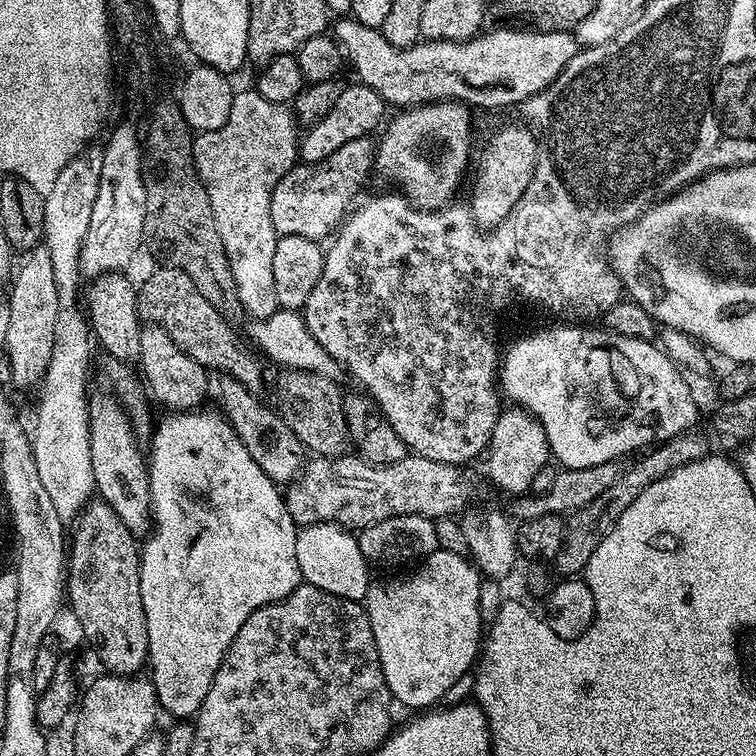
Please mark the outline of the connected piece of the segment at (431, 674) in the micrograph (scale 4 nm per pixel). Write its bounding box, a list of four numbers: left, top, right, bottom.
[366,550,482,710]

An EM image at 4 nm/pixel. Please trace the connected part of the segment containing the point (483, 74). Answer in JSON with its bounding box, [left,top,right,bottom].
[330,18,578,108]

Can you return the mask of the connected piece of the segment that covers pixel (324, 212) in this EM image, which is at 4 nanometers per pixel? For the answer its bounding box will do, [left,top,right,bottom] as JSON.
[270,135,376,242]

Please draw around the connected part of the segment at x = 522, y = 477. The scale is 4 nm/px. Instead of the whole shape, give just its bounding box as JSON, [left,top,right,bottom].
[486,406,550,498]

